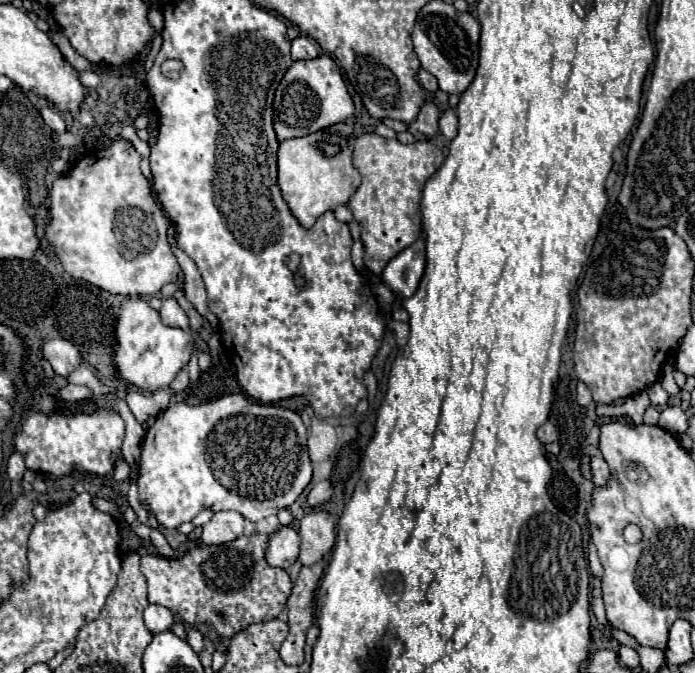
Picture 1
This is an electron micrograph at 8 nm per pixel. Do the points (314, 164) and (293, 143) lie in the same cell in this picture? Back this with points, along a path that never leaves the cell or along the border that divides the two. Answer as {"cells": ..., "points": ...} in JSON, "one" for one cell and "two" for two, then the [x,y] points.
{"cells":"one","points":[[307,153]]}

